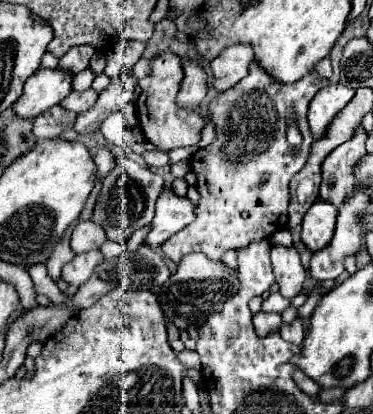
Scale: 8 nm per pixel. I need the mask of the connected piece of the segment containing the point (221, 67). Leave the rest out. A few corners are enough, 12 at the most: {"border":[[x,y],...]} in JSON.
{"border":[[251,44],[225,48],[211,62],[219,92],[247,76]]}

